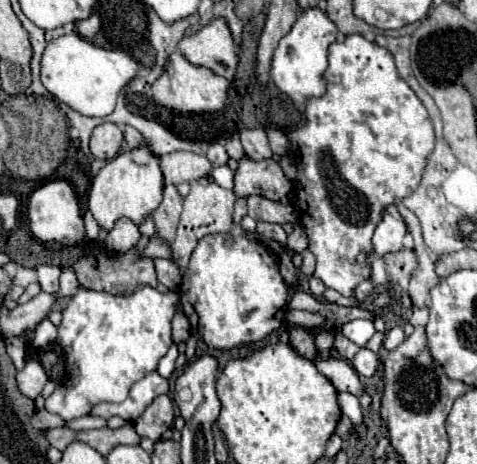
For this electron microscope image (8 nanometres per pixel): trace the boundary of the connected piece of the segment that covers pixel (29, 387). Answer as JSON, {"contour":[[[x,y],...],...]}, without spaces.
{"contour":[[[30,359],[30,361],[26,361],[26,367],[16,375],[16,381],[18,381],[20,391],[22,391],[26,397],[36,399],[36,397],[42,393],[42,387],[46,385],[48,375],[46,375],[44,367],[42,367],[38,361]]]}

